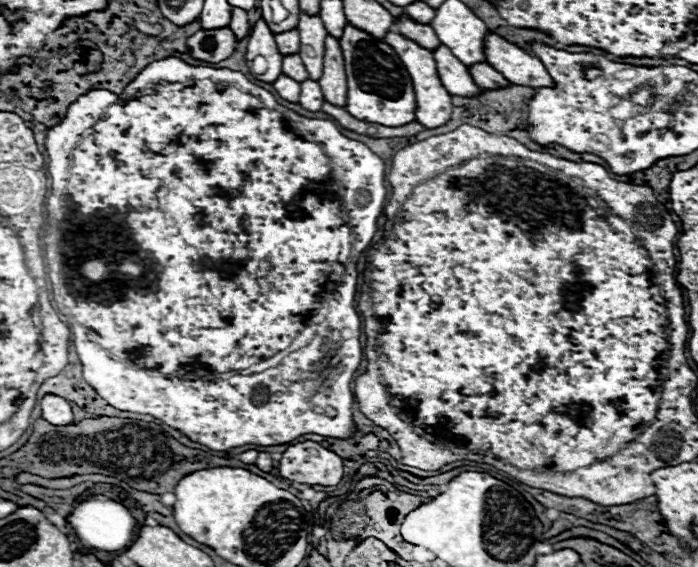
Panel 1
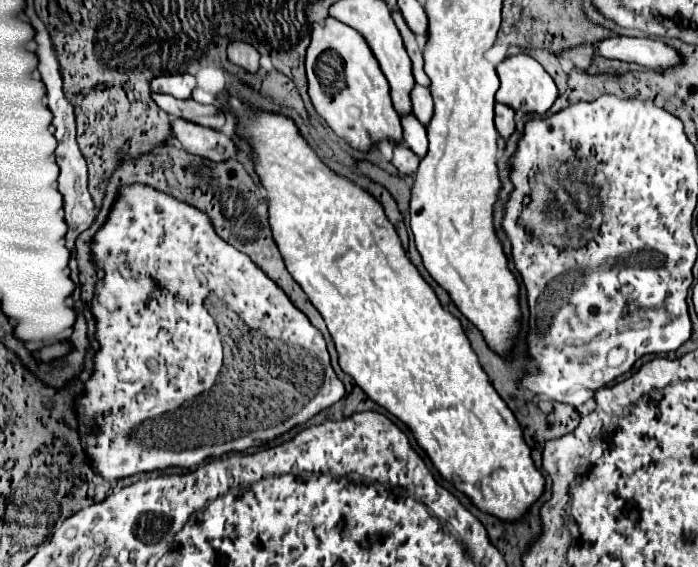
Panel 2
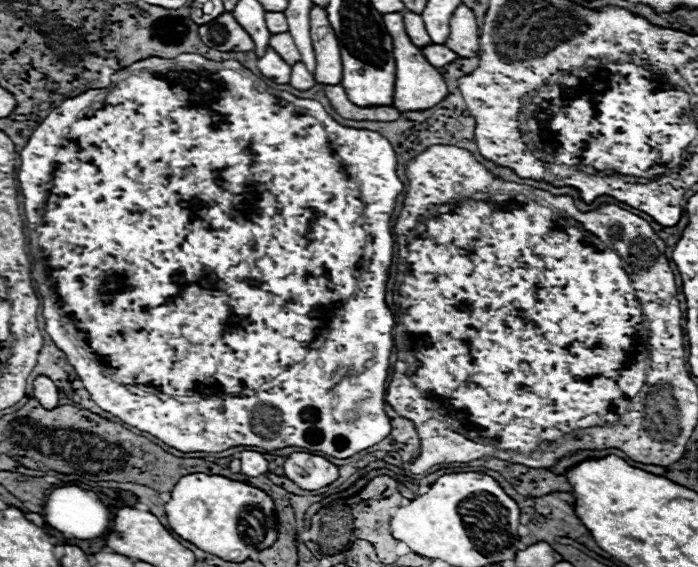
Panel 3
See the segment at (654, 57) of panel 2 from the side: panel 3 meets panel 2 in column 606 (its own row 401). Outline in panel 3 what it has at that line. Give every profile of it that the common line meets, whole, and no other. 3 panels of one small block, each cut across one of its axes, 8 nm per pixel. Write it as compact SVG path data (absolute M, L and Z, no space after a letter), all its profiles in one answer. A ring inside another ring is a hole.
M38 376L34 380L34 398L42 404L42 408L56 408L58 406L58 388L48 376Z

